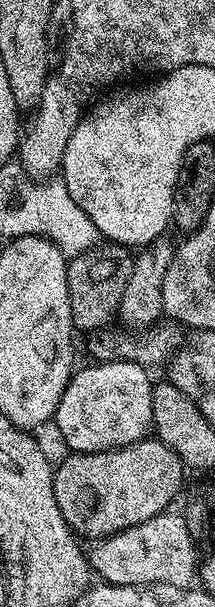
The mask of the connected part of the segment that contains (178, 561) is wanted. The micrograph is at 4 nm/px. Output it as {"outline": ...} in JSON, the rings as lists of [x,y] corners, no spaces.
{"outline":[[[168,510],[141,522],[137,526],[129,526],[115,532],[112,536],[96,539],[89,548],[89,563],[92,573],[100,581],[109,584],[137,584],[140,586],[166,586],[171,590],[182,590],[192,583],[197,576],[197,560],[195,564],[195,548],[197,542],[189,534],[189,526],[182,515],[174,516],[174,511]]]}

